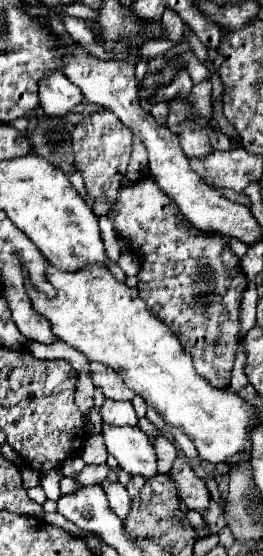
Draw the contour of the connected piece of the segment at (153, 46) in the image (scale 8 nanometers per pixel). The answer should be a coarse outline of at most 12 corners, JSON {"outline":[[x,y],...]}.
{"outline":[[160,39],[139,47],[145,59],[161,55],[176,43]]}

